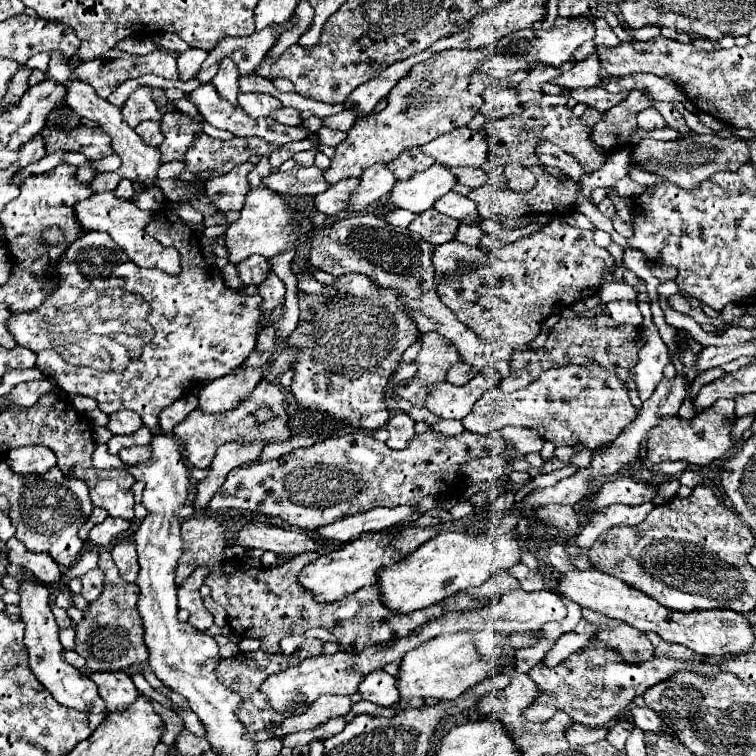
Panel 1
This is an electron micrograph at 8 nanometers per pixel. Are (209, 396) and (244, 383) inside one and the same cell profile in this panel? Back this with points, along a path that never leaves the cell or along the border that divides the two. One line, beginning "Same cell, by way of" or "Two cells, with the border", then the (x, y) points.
Same cell, by way of (226, 388)

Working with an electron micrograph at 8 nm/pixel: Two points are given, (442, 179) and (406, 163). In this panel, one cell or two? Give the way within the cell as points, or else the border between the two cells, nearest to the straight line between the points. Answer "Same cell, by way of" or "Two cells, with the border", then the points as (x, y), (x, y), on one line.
Two cells, with the border (398, 181), (409, 180), (409, 178), (424, 172), (436, 163)

